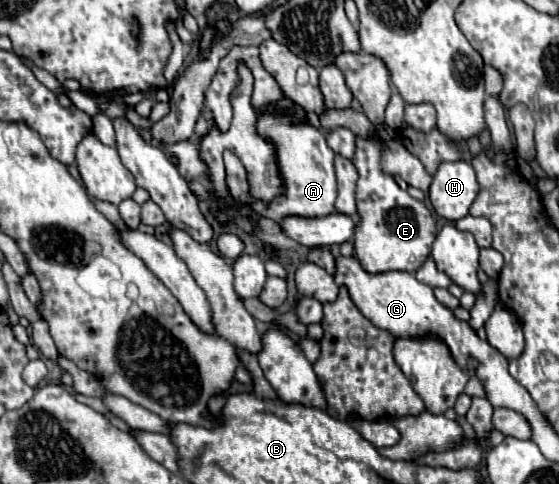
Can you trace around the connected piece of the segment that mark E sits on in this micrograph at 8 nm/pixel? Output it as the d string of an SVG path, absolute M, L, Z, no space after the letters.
M358 139L356 153L352 159L358 171L356 183L356 205L358 205L358 227L354 233L354 251L360 265L376 275L386 271L416 271L430 255L436 239L436 219L430 209L410 197L398 187L398 183L384 175L380 169L380 139Z

